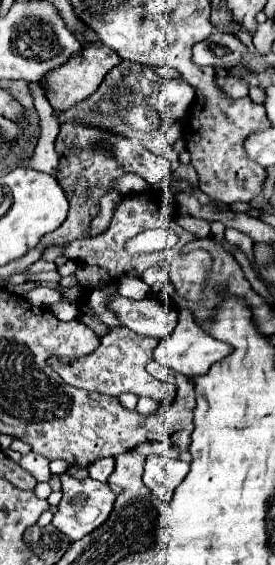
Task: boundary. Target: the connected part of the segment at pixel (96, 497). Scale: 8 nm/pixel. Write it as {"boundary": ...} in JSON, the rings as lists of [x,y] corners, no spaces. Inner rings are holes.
{"boundary":[[[67,473],[61,475],[61,483],[63,483],[63,499],[59,503],[57,513],[53,515],[53,525],[67,535],[71,541],[81,539],[83,535],[91,533],[93,529],[97,529],[111,513],[113,503],[115,503],[115,493],[109,489],[107,483],[101,481],[93,481],[93,479],[73,479]]]}

